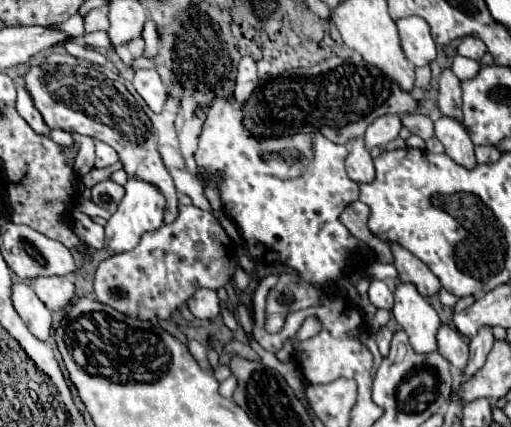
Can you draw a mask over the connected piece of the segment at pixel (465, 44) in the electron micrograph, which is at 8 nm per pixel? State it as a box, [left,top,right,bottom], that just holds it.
[458,37,486,61]

